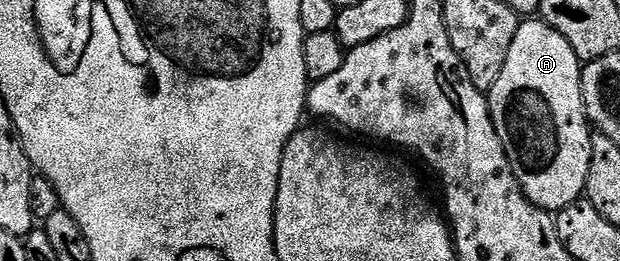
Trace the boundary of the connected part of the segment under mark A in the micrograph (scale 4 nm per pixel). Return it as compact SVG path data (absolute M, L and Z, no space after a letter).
M528 18L521 23L518 34L514 34L506 66L502 66L498 82L494 82L492 91L487 93L492 121L498 138L502 138L506 158L510 158L514 178L520 183L520 189L531 204L553 214L585 195L584 187L590 170L593 133L590 131L582 98L581 71L582 61L574 54L570 42L566 42L558 30L543 20Z

